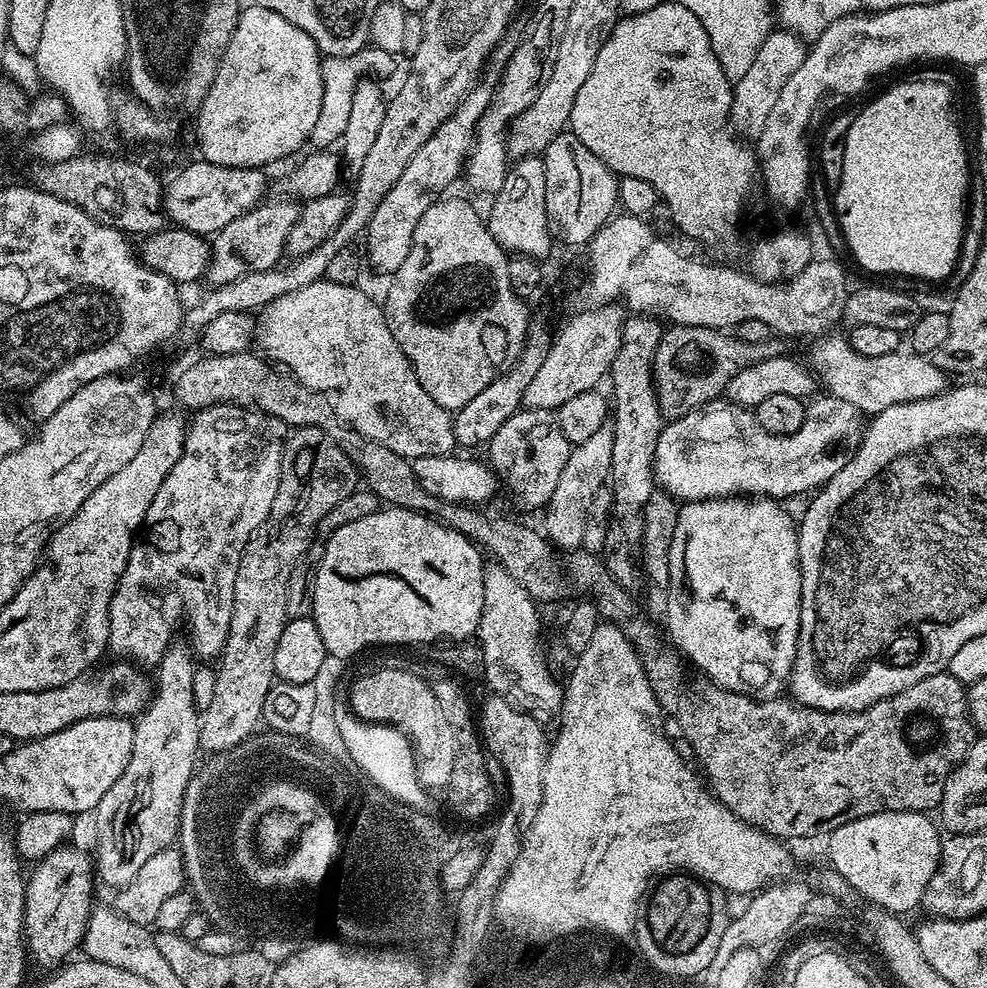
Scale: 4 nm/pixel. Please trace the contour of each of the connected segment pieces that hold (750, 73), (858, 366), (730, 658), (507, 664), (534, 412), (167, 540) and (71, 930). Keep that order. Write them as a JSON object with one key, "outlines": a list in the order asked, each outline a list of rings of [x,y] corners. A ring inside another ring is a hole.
{"outlines":[[[[773,30],[768,33],[766,42],[762,42],[758,55],[750,65],[750,70],[746,70],[741,80],[735,81],[732,89],[730,124],[741,137],[759,137],[760,131],[766,126],[766,118],[770,118],[770,110],[774,110],[774,105],[778,103],[778,94],[782,94],[782,86],[786,86],[790,74],[794,74],[794,70],[802,66],[805,55],[805,41],[792,32]]],[[[847,335],[828,336],[818,341],[812,348],[810,368],[827,395],[842,398],[842,402],[858,406],[865,414],[939,396],[946,388],[946,373],[935,359],[918,356],[911,350],[891,352],[882,358],[866,358],[852,349]]],[[[725,498],[723,500],[690,500],[679,505],[680,513],[678,514],[678,526],[674,526],[674,538],[670,538],[670,566],[668,567],[668,587],[666,595],[668,595],[668,632],[672,635],[671,643],[685,657],[689,656],[698,667],[701,668],[703,675],[712,683],[717,684],[720,688],[725,688],[731,692],[737,692],[743,696],[751,696],[753,700],[774,700],[781,695],[780,692],[785,691],[786,685],[789,683],[792,675],[792,663],[796,657],[796,647],[798,646],[798,634],[800,633],[800,603],[802,602],[802,578],[800,577],[800,555],[798,554],[798,538],[800,533],[798,525],[790,520],[790,515],[784,508],[783,503],[777,502],[772,498]]],[[[488,562],[484,565],[484,609],[478,629],[478,645],[484,659],[483,682],[492,687],[491,691],[497,696],[504,697],[513,705],[519,706],[529,716],[541,724],[551,725],[561,715],[564,706],[562,684],[552,677],[548,664],[544,661],[544,648],[540,645],[540,612],[537,601],[534,600],[518,580],[512,577],[497,562]]],[[[521,407],[512,417],[507,418],[492,440],[488,441],[486,460],[497,481],[503,487],[504,484],[508,487],[508,492],[516,499],[518,507],[540,510],[554,493],[558,478],[570,458],[572,447],[559,428],[555,411]]],[[[215,404],[199,409],[195,416],[196,421],[193,424],[191,421],[185,433],[183,453],[154,494],[154,502],[150,502],[144,519],[143,534],[133,543],[126,570],[116,585],[108,611],[108,648],[116,658],[159,665],[173,643],[172,636],[184,608],[192,628],[191,651],[197,657],[219,657],[228,643],[240,555],[248,539],[263,527],[277,497],[286,443],[283,422],[237,404]]],[[[61,846],[56,849],[56,851],[52,852],[50,855],[47,856],[44,860],[39,861],[35,865],[36,868],[33,870],[31,869],[30,875],[27,877],[26,880],[26,887],[28,889],[28,893],[26,894],[26,906],[24,907],[24,942],[28,950],[28,954],[33,965],[36,964],[40,968],[52,968],[48,970],[56,970],[61,967],[73,955],[71,954],[72,951],[79,949],[81,945],[84,943],[84,935],[87,933],[88,930],[88,921],[90,920],[93,909],[94,909],[94,902],[92,902],[92,880],[94,884],[94,876],[92,876],[88,872],[76,872],[79,870],[80,867],[84,864],[84,856],[82,853],[79,852],[76,848],[68,848],[69,846]]]]}

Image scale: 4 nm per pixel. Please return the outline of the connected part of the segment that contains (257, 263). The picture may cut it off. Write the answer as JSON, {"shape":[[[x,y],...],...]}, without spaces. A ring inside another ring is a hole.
{"shape":[[[283,199],[272,200],[269,204],[262,202],[253,208],[249,208],[240,217],[236,217],[232,222],[228,222],[226,226],[222,226],[220,232],[215,234],[210,244],[210,259],[206,273],[206,280],[209,280],[209,285],[219,286],[229,284],[245,276],[247,272],[265,272],[266,270],[277,267],[281,263],[280,255],[285,255],[285,244],[288,235],[296,219],[300,216],[301,211],[297,205],[292,205],[295,203],[291,199]]]}

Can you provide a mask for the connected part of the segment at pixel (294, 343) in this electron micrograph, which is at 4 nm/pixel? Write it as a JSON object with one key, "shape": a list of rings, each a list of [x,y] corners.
{"shape":[[[321,278],[310,282],[310,286],[302,286],[302,290],[294,290],[290,294],[282,294],[282,298],[274,298],[274,302],[270,302],[265,308],[259,309],[255,339],[258,344],[264,347],[262,352],[265,357],[271,358],[277,365],[283,366],[310,390],[326,394],[326,398],[330,398],[330,402],[340,420],[349,424],[354,430],[358,430],[358,434],[386,446],[387,450],[392,450],[394,453],[414,461],[419,456],[447,456],[457,447],[451,413],[438,405],[438,402],[434,401],[434,398],[431,398],[430,394],[423,389],[421,383],[418,382],[417,375],[414,374],[412,364],[405,356],[405,352],[398,346],[394,334],[390,333],[383,307],[376,300],[364,294],[359,286],[338,286],[338,282],[330,282]]]}

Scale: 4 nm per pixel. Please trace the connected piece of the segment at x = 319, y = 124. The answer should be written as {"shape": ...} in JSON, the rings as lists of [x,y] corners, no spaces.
{"shape":[[[366,46],[362,51],[348,56],[327,56],[322,61],[323,98],[322,108],[309,139],[316,148],[328,148],[343,137],[346,130],[347,119],[350,118],[352,91],[359,80],[373,78],[383,80],[390,77],[396,70],[396,60],[384,46]]]}

